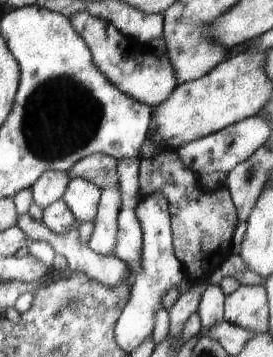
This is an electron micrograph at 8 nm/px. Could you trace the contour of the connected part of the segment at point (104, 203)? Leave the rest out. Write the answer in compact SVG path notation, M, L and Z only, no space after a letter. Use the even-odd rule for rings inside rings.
M116 185L101 190L95 225L87 245L101 255L112 255L117 237L117 216L121 207L121 194Z

